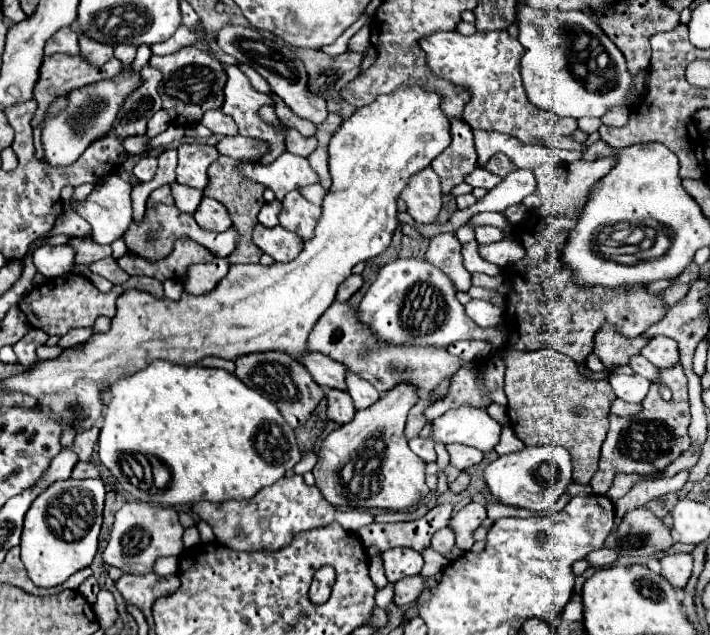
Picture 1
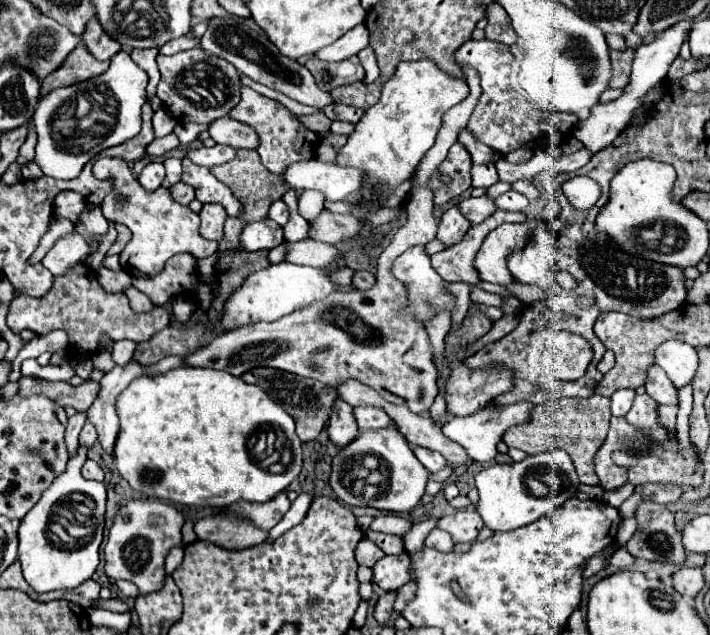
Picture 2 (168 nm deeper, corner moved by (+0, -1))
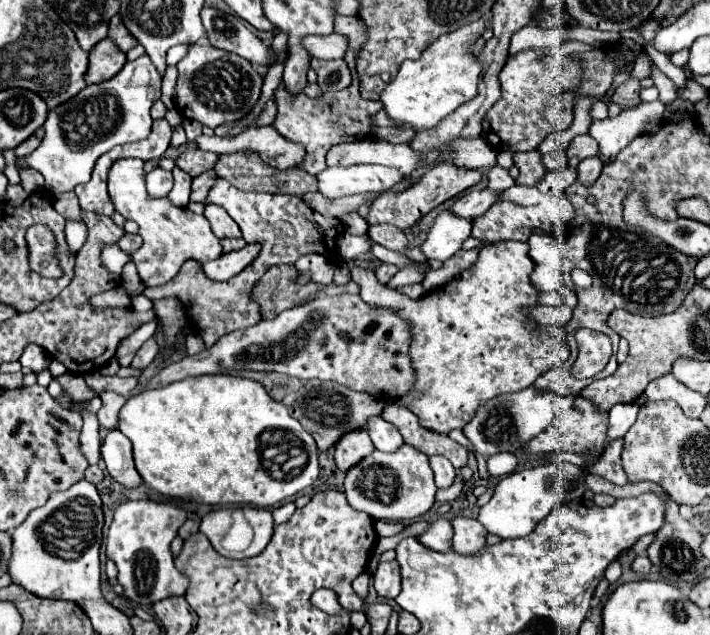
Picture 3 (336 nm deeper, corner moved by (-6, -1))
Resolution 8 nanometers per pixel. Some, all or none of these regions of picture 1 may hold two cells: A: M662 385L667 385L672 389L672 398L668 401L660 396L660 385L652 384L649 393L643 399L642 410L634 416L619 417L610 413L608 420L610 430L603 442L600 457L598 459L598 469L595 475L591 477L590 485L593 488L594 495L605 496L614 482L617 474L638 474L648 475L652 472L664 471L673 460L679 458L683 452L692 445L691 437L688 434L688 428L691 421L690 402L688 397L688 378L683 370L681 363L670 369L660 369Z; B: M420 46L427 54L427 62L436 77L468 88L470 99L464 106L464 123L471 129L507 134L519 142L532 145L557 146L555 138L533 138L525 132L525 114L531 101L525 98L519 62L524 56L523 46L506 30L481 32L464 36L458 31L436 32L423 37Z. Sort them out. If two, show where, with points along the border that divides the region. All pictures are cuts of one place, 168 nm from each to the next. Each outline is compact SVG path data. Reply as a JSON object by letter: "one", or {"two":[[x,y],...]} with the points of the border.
{"A":"one","B":"one"}

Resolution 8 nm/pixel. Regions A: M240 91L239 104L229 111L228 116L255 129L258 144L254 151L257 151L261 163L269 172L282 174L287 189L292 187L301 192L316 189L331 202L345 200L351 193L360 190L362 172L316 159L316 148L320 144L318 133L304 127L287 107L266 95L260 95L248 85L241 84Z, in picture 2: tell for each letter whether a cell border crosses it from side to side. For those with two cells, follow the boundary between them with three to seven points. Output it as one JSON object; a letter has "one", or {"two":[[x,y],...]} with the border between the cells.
{"A":{"two":[[315,158],[311,157],[291,162],[282,173]]}}

